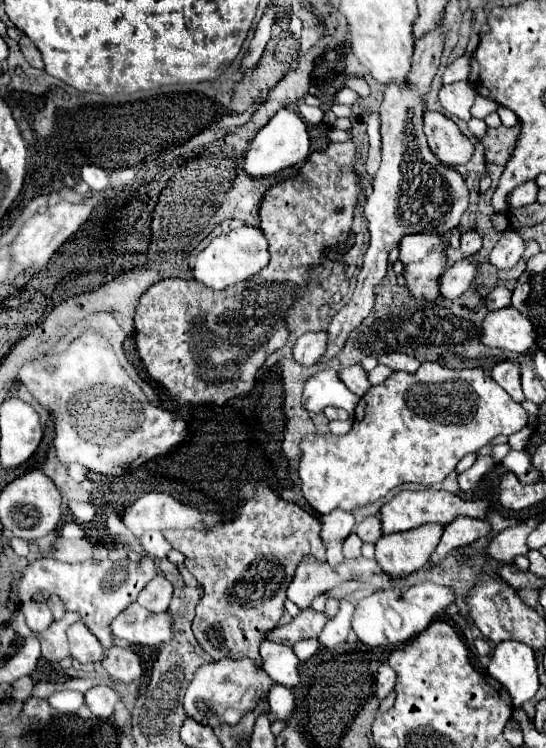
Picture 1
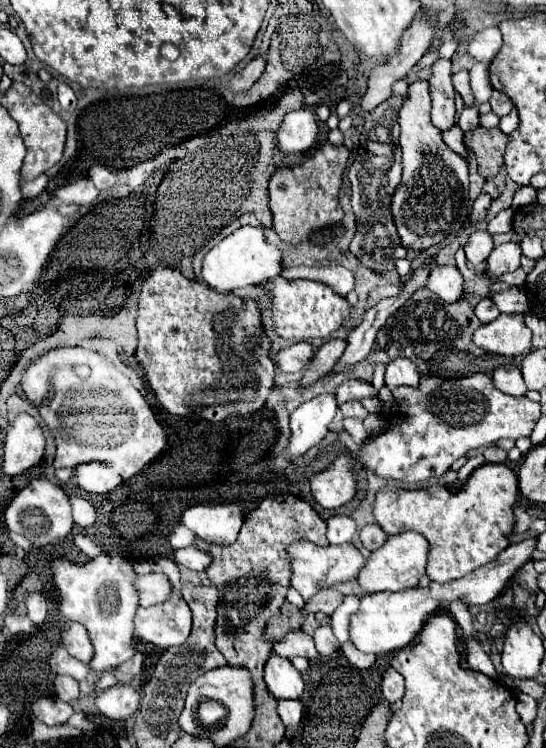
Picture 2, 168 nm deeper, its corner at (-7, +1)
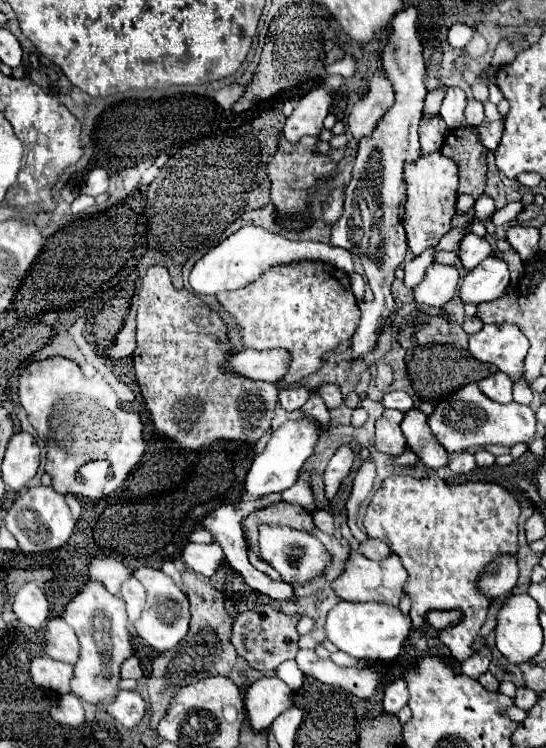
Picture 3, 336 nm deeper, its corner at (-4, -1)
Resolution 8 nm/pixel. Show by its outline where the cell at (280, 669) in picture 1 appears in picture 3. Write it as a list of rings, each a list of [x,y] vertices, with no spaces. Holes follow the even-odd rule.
[[[274,674],[262,676],[250,684],[244,706],[250,714],[250,724],[256,730],[270,728],[272,720],[294,704],[294,692]]]

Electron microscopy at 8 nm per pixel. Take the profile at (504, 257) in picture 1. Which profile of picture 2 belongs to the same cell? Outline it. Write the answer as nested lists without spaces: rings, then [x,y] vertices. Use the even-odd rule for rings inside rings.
[[[517,242],[495,246],[487,258],[487,270],[485,270],[487,278],[491,282],[499,282],[499,276],[519,268],[519,258],[521,258],[521,246]]]

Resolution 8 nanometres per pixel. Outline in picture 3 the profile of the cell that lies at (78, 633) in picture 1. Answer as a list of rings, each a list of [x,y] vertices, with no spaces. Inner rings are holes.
[[[52,618],[46,626],[46,652],[50,658],[76,664],[80,654],[80,644],[76,634],[62,618]]]

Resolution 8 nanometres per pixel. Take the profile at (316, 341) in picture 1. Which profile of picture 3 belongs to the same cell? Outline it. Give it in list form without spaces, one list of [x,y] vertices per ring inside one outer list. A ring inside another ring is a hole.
[[[282,348],[274,350],[240,350],[230,356],[226,368],[250,380],[276,382],[286,376],[292,362],[292,354]]]

